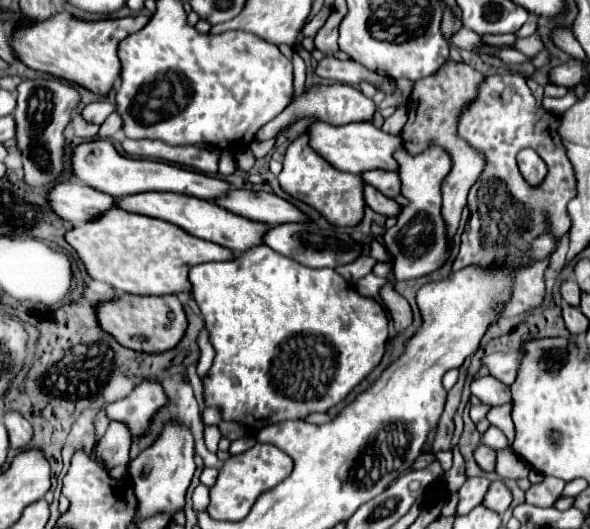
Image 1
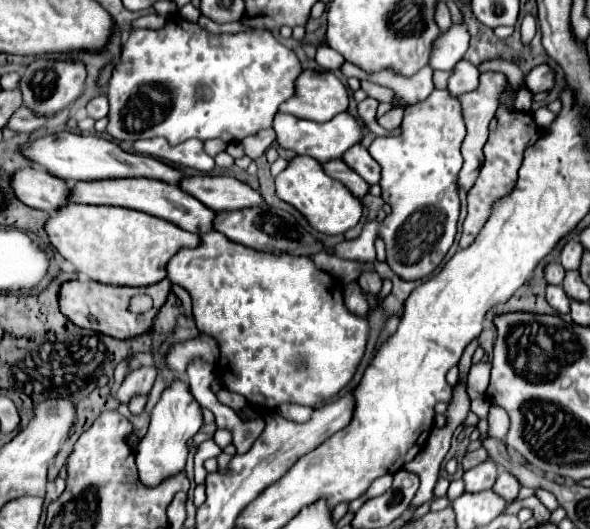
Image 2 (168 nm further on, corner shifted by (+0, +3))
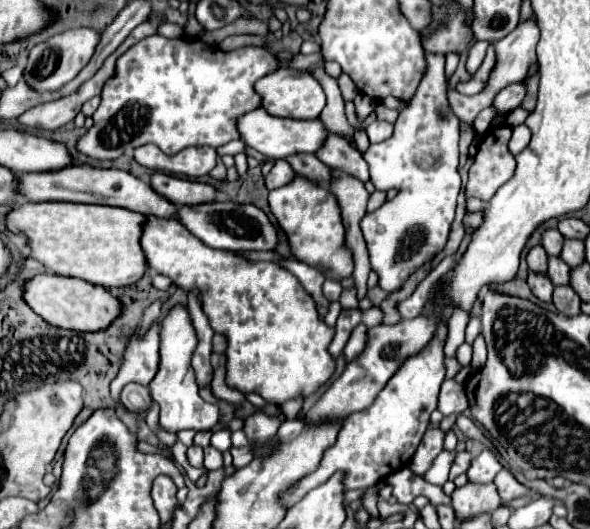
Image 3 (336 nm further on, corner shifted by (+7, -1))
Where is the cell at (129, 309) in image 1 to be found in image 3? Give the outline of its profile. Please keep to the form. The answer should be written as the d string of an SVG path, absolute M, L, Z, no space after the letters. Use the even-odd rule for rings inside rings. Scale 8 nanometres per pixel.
M40 273L28 279L22 287L22 299L46 323L60 327L60 329L72 329L72 331L82 331L82 333L106 329L120 311L118 301L106 289L86 283L82 279L60 277L60 275L50 275L50 273Z

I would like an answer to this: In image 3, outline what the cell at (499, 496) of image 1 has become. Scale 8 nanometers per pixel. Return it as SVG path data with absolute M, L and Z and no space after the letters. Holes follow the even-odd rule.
M508 469L500 471L498 477L494 479L494 483L496 483L498 493L500 493L500 497L502 497L504 503L506 503L506 501L512 501L512 499L516 499L516 497L524 497L524 495L530 493L530 489L524 487L522 483L518 483Z

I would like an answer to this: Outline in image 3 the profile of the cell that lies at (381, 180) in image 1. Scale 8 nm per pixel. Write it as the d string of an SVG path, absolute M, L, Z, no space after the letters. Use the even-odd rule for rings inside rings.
M328 135L326 143L314 155L328 167L346 167L350 175L356 175L360 181L368 181L368 164L364 157L340 135Z

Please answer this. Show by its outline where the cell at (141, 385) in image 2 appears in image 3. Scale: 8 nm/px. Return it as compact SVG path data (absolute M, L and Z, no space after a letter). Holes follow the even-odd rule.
M158 321L152 323L152 327L142 335L132 335L126 343L124 361L120 367L118 377L112 381L112 399L118 401L120 391L128 383L140 383L148 385L156 371L158 371L158 349L160 349L160 337L158 337Z

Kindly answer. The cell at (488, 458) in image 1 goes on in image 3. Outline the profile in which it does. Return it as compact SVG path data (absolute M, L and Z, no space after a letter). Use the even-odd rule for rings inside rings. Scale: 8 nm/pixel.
M468 451L456 453L456 457L454 457L454 461L452 461L452 467L450 467L450 481L454 481L460 473L468 471L468 467L470 467L470 459L472 459L472 455L470 455Z

